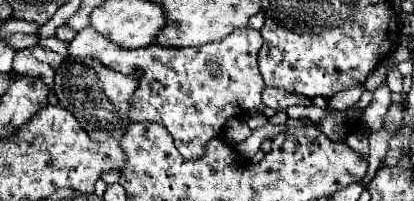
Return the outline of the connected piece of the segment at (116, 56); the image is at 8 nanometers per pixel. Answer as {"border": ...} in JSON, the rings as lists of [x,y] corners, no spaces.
{"border":[[[87,26],[69,42],[71,56],[91,56],[103,62],[105,66],[119,70],[127,76],[137,76],[137,92],[129,104],[129,120],[131,122],[157,122],[169,130],[175,140],[175,148],[187,160],[197,160],[201,152],[205,152],[205,144],[211,138],[223,134],[223,126],[235,116],[247,116],[251,112],[263,112],[265,104],[261,100],[261,92],[265,82],[261,80],[261,72],[257,66],[257,54],[261,50],[261,34],[253,28],[237,28],[223,40],[215,40],[213,44],[203,44],[201,48],[161,48],[157,44],[145,48],[121,48],[111,40],[105,40],[95,28]]]}

